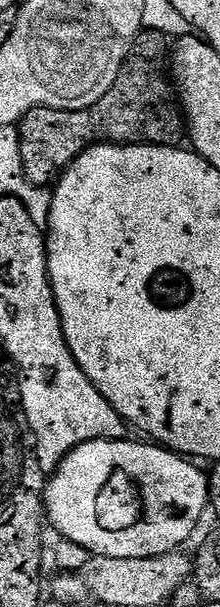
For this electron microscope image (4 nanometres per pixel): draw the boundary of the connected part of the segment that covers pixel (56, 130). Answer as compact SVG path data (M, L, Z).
M139 32L112 90L96 106L75 112L37 108L17 125L22 175L37 188L49 189L83 150L96 144L181 145L188 125L175 96L168 75L168 40L166 44L158 32Z

